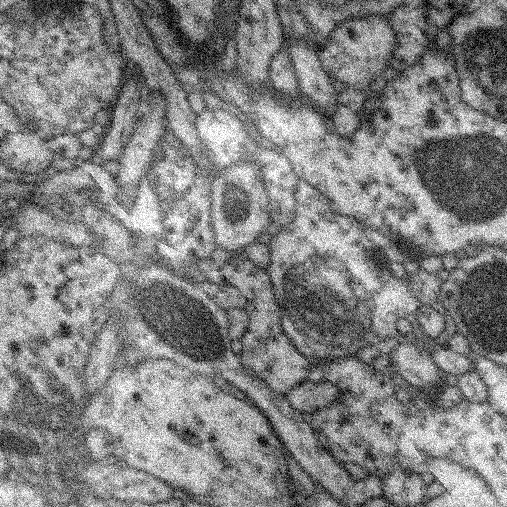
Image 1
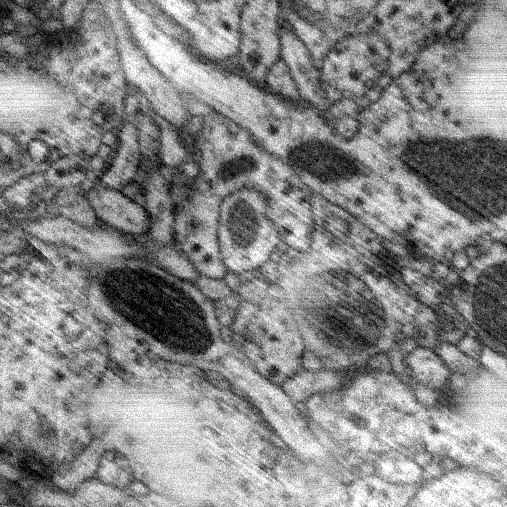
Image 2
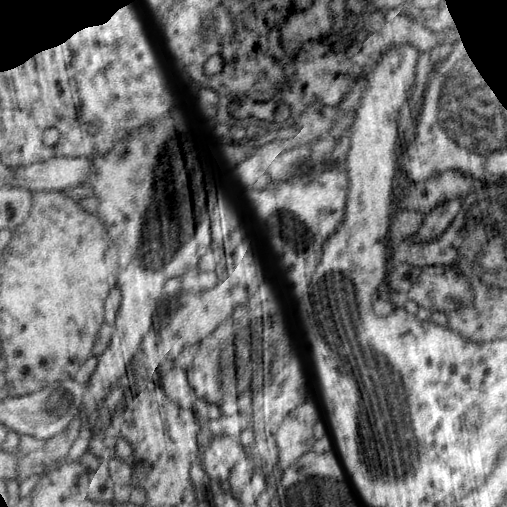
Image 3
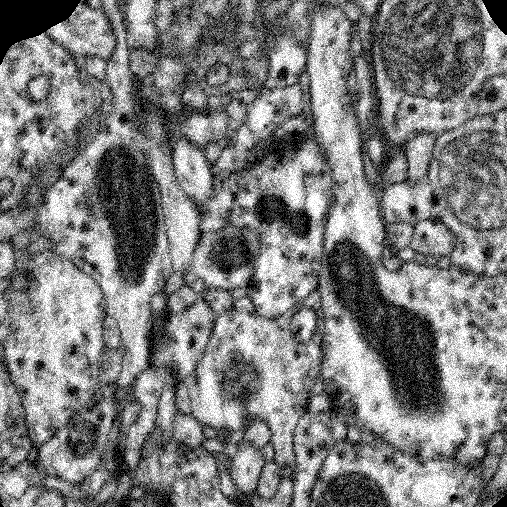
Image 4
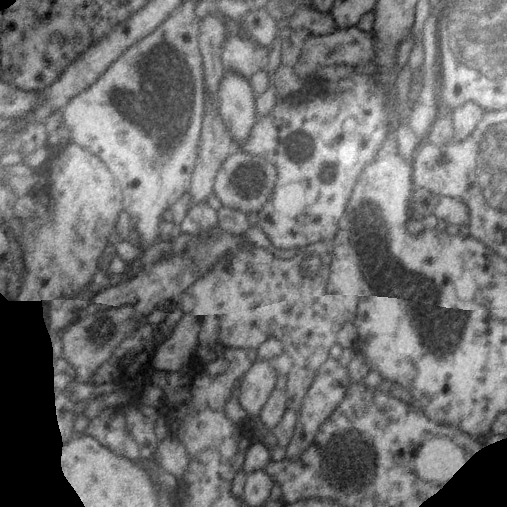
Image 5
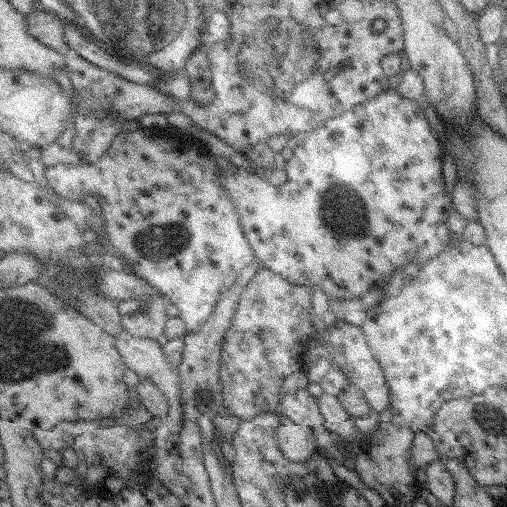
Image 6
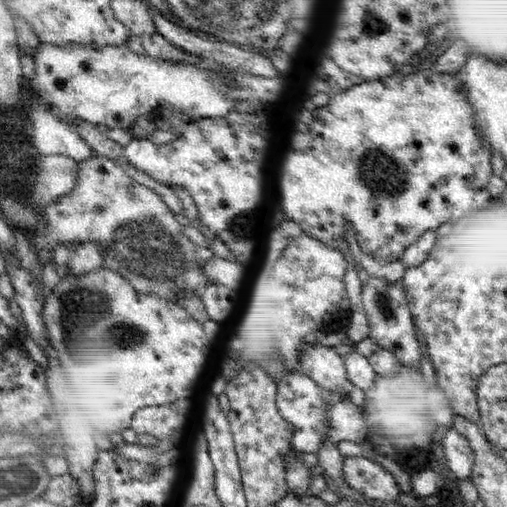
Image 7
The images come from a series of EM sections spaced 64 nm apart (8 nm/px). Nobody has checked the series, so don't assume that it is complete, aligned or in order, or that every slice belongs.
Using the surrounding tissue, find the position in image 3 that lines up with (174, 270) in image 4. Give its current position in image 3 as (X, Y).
(206, 253)

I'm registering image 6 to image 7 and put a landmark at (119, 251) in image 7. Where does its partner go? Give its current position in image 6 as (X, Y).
(41, 272)

